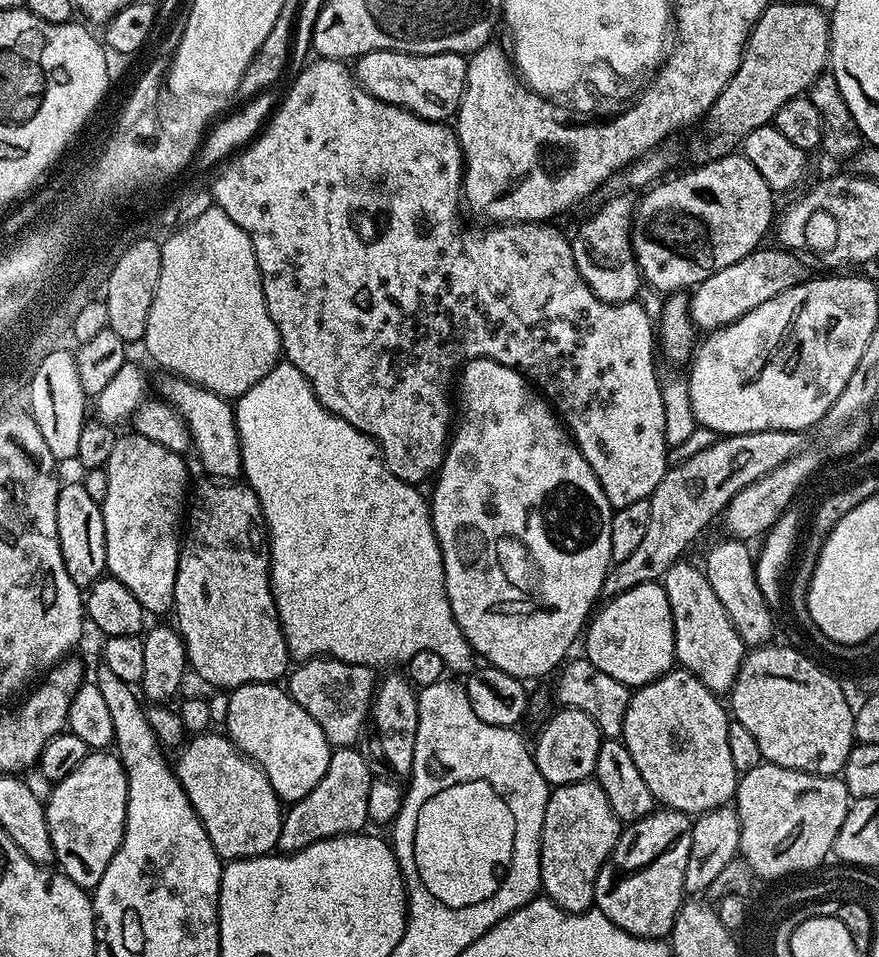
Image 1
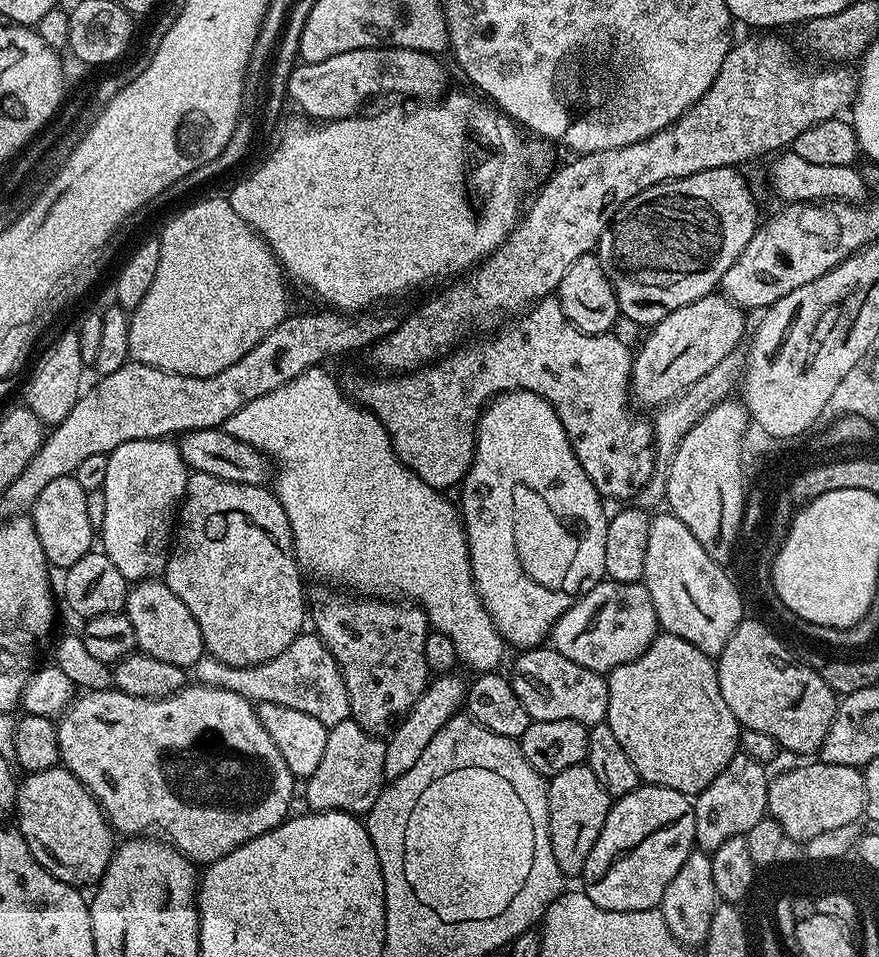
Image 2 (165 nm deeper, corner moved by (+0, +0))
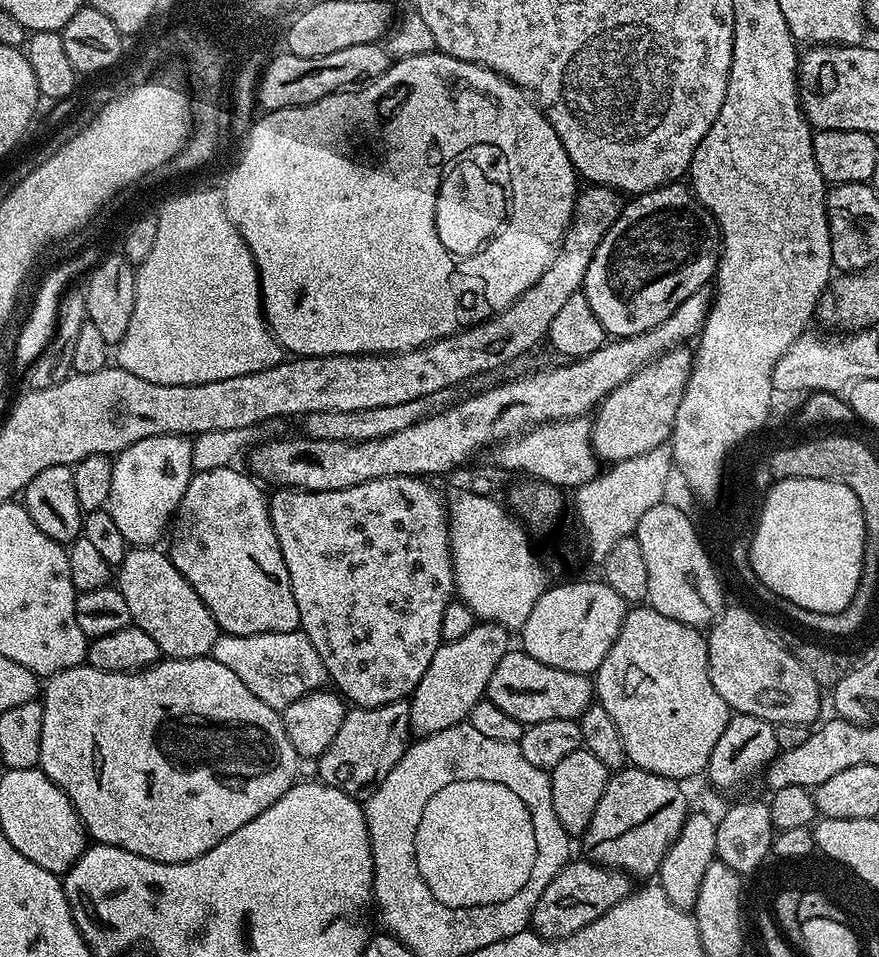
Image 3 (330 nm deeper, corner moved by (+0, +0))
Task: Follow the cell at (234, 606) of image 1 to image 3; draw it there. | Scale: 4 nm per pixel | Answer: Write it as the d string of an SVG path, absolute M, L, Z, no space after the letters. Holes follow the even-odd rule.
M232 466L205 467L208 469L197 471L186 486L186 494L182 494L182 502L170 525L170 555L174 566L178 566L178 574L194 586L198 598L206 602L206 610L214 614L221 633L245 636L295 632L300 628L298 602L294 602L290 570L286 570L286 558L282 558L282 546L278 546L278 534L274 534L268 513L269 497L266 492L264 496L265 489L247 471L228 467Z

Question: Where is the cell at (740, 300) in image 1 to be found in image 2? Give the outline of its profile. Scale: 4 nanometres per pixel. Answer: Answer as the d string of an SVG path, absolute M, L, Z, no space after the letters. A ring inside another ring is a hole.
M713 294L698 298L659 320L649 331L652 333L645 338L640 352L638 348L635 353L631 395L653 406L666 404L679 396L741 345L744 316L745 309L739 308L733 300L723 294Z

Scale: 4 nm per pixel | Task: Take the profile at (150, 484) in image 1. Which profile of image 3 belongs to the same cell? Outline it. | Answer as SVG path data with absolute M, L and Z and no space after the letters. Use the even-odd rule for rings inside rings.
M151 436L134 442L129 448L123 448L112 461L112 477L110 478L110 498L107 510L110 518L122 530L122 536L132 546L152 546L160 535L169 531L175 517L176 508L182 502L182 494L186 494L186 486L194 475L192 458L192 440L186 436Z

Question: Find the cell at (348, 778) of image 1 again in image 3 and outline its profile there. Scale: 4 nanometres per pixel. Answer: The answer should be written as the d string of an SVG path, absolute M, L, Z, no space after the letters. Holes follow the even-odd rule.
M399 700L398 702L390 702L386 706L378 706L377 708L358 708L349 707L344 714L342 726L338 726L338 734L334 734L334 742L330 742L330 746L326 746L326 750L318 757L320 764L319 779L323 783L334 786L338 790L342 790L348 796L359 797L360 792L367 793L376 787L381 780L387 778L390 770L394 770L394 766L404 757L404 753L410 747L410 739L413 735L410 726L410 703L408 700Z

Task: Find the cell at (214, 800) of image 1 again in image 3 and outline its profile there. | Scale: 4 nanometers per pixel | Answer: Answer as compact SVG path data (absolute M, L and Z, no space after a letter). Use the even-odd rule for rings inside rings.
M211 655L181 660L161 658L139 672L98 670L85 662L47 677L42 688L42 703L42 750L38 766L68 795L80 821L84 823L85 833L97 844L118 846L122 850L130 850L130 854L138 854L154 862L190 862L206 854L206 850L214 850L222 838L230 838L234 830L242 830L246 822L254 822L262 810L274 806L274 802L278 802L278 798L282 798L282 794L286 794L286 790L290 790L298 780L298 757L294 746L290 746L290 738L286 738L283 715L277 709L266 706L262 698L250 694L242 678L238 678L234 670L222 666L222 662L213 660Z

